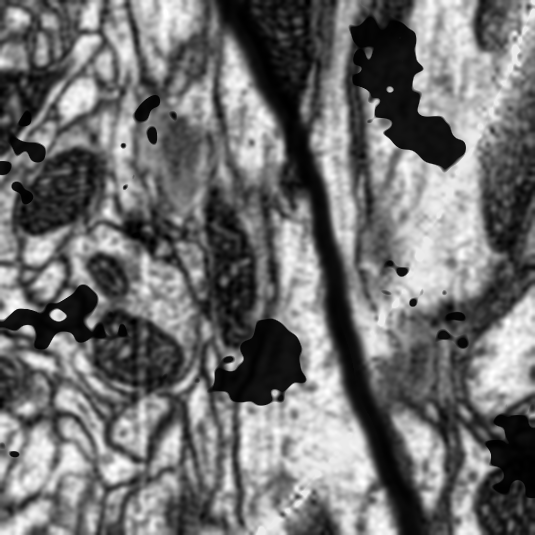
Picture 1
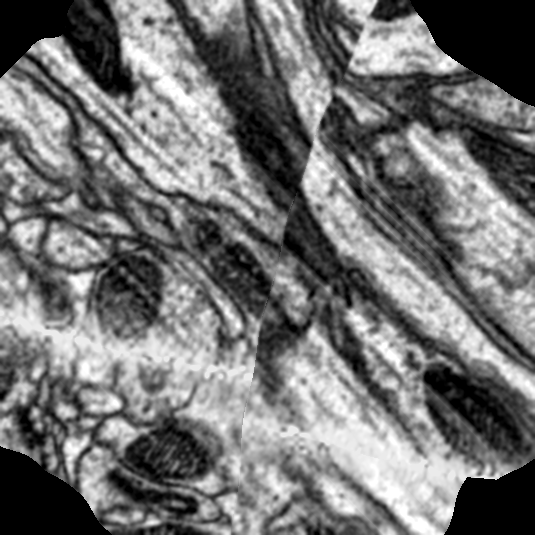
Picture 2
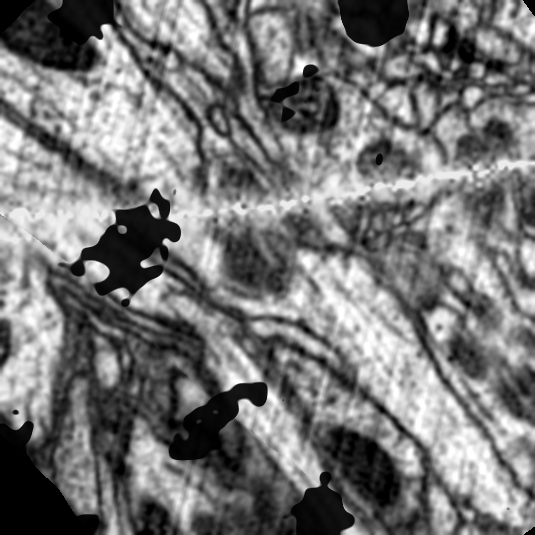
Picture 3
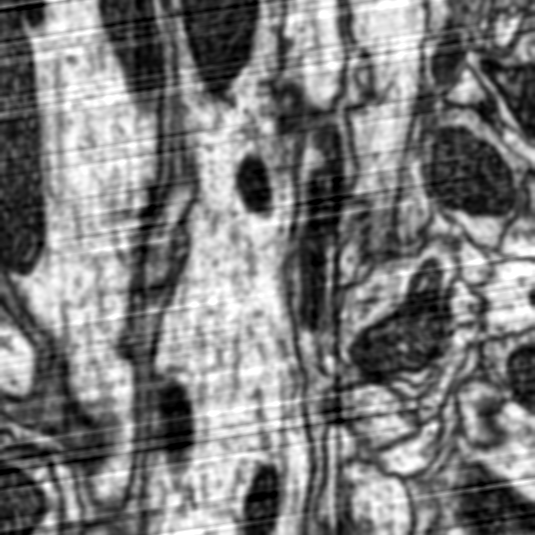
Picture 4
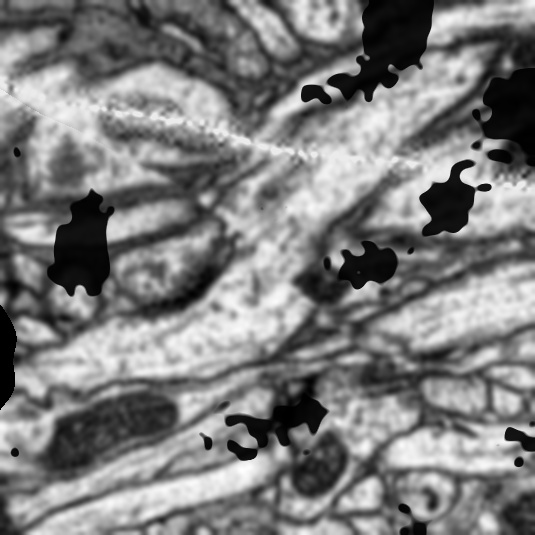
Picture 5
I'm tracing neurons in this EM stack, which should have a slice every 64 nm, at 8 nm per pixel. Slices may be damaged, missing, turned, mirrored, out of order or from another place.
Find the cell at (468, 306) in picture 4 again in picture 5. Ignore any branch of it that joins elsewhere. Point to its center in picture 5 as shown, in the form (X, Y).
(365, 495)

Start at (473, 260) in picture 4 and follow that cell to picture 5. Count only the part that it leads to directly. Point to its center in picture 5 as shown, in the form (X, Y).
(377, 526)

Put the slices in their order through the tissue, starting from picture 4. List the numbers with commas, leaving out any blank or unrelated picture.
4, 1, 2, 3, 5

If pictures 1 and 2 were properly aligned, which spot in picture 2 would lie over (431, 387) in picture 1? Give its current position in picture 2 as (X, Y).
(323, 31)

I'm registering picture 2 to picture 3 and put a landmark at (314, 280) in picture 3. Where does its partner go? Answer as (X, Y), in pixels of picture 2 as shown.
(290, 343)

